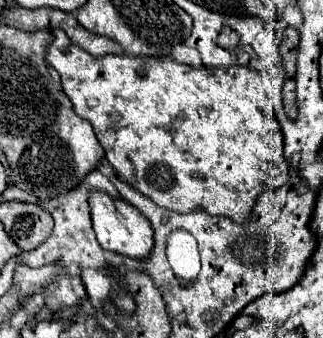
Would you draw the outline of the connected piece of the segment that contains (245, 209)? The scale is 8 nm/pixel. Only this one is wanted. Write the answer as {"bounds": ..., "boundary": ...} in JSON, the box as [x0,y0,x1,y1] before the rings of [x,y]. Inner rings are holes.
{"bounds":[47,30,289,224],"boundary":[[[51,30],[55,34],[53,44],[47,50],[47,62],[61,74],[61,84],[65,94],[73,100],[73,110],[91,122],[99,144],[105,150],[105,158],[109,160],[109,164],[117,170],[117,176],[131,184],[133,188],[137,188],[141,194],[145,194],[147,198],[151,198],[153,202],[157,202],[157,206],[161,208],[169,208],[173,212],[191,212],[197,208],[203,208],[207,214],[213,216],[229,216],[233,222],[237,224],[245,224],[251,218],[253,206],[257,202],[257,198],[261,194],[265,194],[267,190],[275,190],[279,186],[283,186],[289,180],[289,166],[287,160],[283,156],[283,132],[279,126],[279,120],[275,118],[275,110],[271,106],[271,100],[267,98],[267,92],[263,90],[261,84],[261,76],[255,70],[247,70],[243,66],[229,66],[229,68],[191,68],[187,64],[179,64],[173,62],[169,58],[137,58],[137,56],[127,56],[127,54],[109,54],[105,58],[95,58],[93,54],[85,54],[83,48],[71,44],[71,40],[67,38],[67,34],[63,30]],[[111,112],[119,112],[121,120],[113,122],[111,120]]]}

